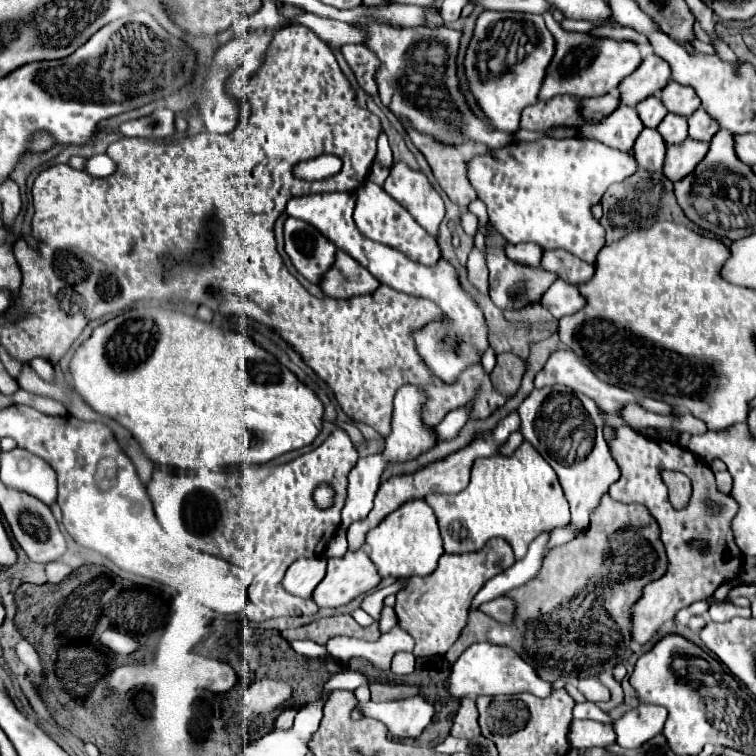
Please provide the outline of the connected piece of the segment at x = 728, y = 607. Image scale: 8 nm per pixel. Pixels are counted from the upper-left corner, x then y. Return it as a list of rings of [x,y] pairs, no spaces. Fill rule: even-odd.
[[[722,603],[712,605],[708,609],[712,621],[730,621],[732,617],[750,617],[750,607],[738,607],[734,603]]]

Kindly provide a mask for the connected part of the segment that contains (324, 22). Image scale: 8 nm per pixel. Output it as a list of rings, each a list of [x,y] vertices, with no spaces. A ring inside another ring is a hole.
[[[304,13],[294,18],[298,24],[307,26],[316,31],[316,35],[320,39],[324,39],[326,43],[334,48],[342,47],[348,43],[362,43],[366,39],[366,31],[356,29],[354,25],[342,23],[342,21],[321,18],[311,13]]]

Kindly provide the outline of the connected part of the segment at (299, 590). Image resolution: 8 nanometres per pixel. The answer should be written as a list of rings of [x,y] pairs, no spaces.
[[[310,557],[298,559],[291,565],[283,578],[283,587],[289,593],[302,598],[310,598],[314,587],[326,575],[326,557]]]

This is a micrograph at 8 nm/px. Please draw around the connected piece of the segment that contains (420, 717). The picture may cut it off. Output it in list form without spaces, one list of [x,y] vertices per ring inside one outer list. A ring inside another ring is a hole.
[[[422,695],[386,703],[358,703],[356,709],[364,717],[374,717],[382,721],[392,735],[402,739],[418,737],[434,717],[434,707]]]

